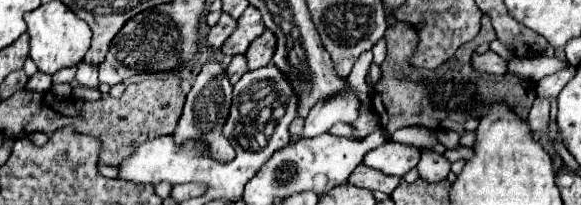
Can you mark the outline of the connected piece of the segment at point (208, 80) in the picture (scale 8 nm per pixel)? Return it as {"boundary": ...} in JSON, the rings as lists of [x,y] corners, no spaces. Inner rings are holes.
{"boundary":[[[208,59],[200,73],[196,75],[196,81],[186,97],[186,105],[184,105],[184,113],[178,121],[176,131],[172,133],[176,143],[182,143],[186,139],[200,139],[206,141],[210,145],[210,155],[218,161],[228,161],[234,159],[234,149],[228,143],[228,139],[222,135],[222,125],[228,117],[228,109],[230,109],[230,99],[232,99],[232,85],[226,79],[226,69],[220,61],[216,59]]]}

